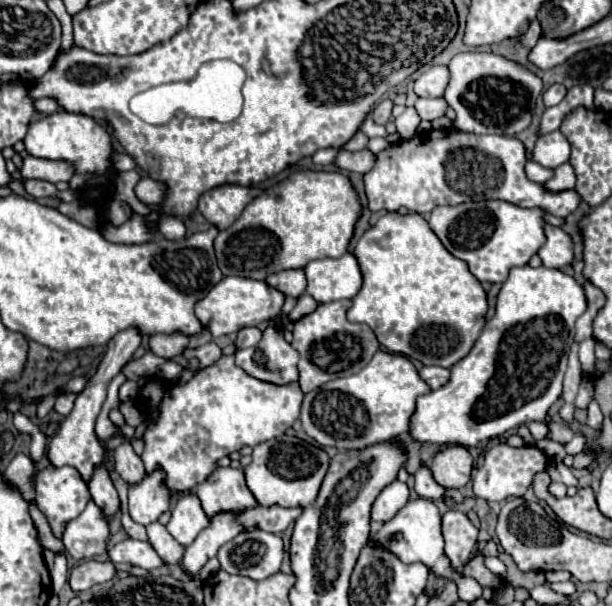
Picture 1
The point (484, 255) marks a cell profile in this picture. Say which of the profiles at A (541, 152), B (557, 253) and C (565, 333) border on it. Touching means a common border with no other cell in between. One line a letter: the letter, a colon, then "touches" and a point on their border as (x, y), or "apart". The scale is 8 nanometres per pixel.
A: apart
B: touches (544, 236)
C: touches (511, 268)

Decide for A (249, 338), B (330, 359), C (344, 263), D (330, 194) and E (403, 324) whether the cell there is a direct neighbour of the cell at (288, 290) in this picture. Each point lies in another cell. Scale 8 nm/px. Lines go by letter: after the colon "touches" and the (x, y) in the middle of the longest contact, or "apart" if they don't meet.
A: apart
B: apart
C: touches (305, 280)
D: touches (284, 270)
E: apart

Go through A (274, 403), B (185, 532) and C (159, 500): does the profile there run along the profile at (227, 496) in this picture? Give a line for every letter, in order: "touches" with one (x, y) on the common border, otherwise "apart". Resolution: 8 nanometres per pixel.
A: touches (205, 480)
B: touches (200, 505)
C: apart

